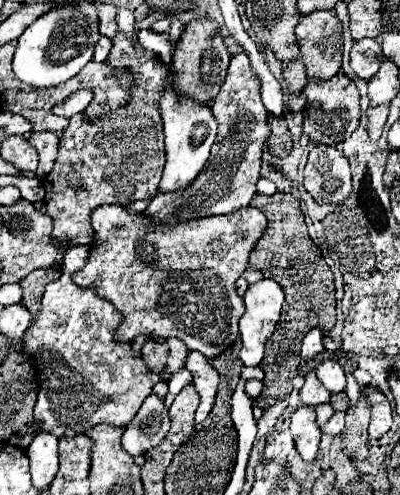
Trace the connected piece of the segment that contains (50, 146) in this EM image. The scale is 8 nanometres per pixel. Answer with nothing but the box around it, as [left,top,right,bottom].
[30,132,60,179]

